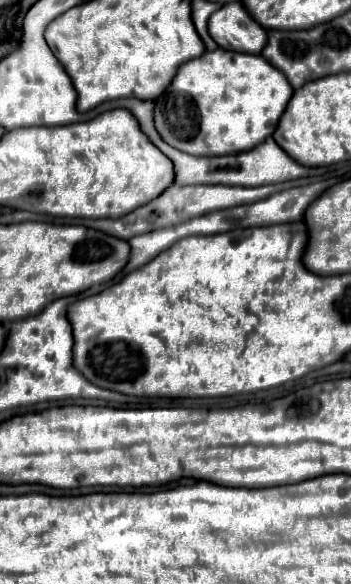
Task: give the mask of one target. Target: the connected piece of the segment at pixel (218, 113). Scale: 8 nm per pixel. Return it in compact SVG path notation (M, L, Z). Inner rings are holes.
M225 49L205 51L175 73L171 87L155 99L155 129L171 147L189 155L231 155L263 143L283 115L293 89L261 55Z

